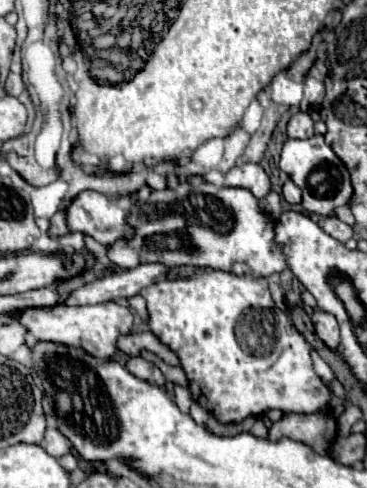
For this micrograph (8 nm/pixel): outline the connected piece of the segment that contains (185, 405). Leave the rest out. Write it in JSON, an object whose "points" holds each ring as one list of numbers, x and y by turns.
{"points":[[176,385,174,387,174,401,180,407,180,411,188,414,192,405,192,397,190,397,190,391,188,387,180,387]]}

